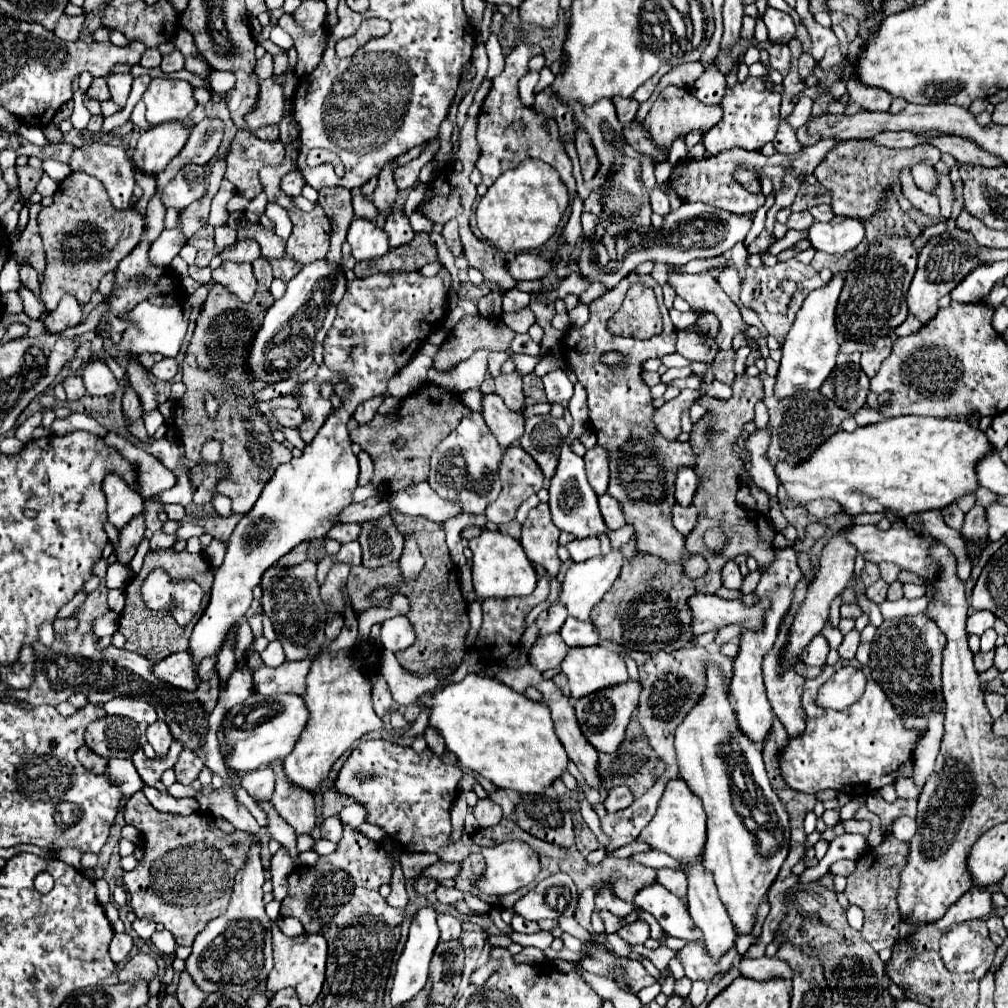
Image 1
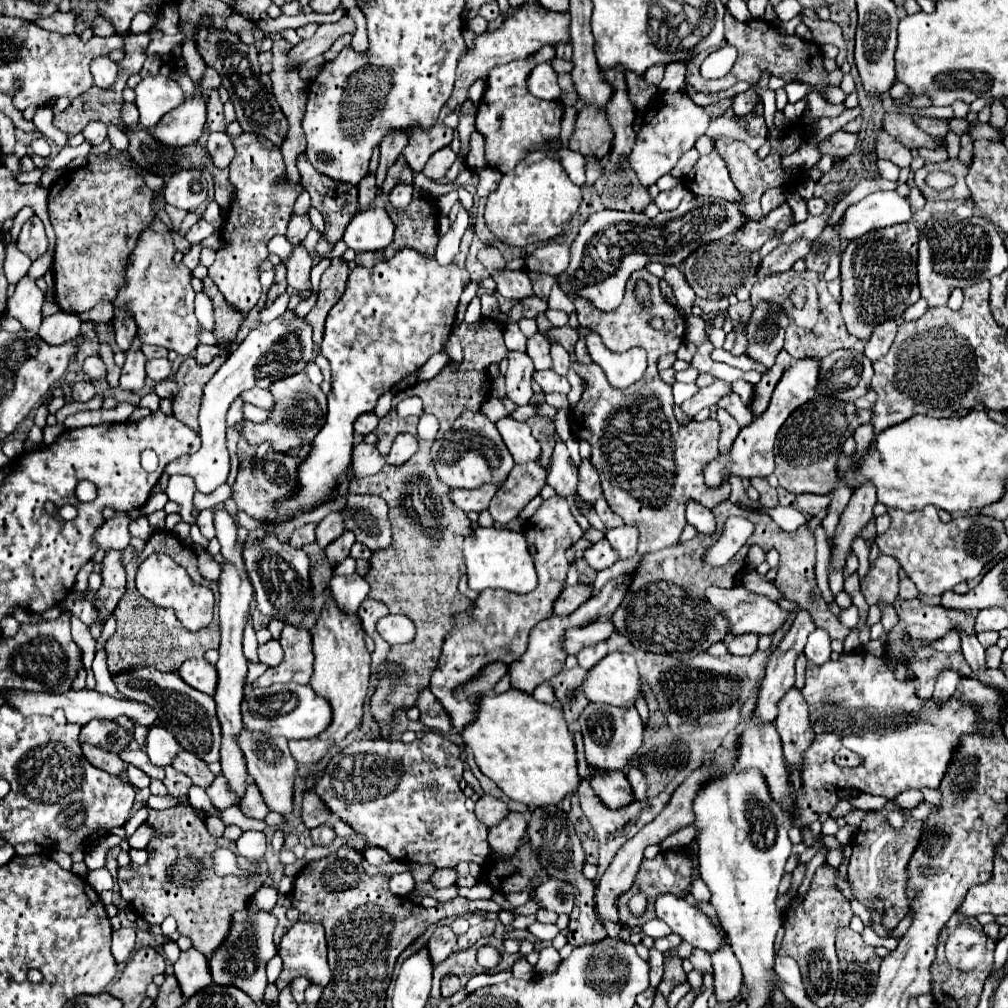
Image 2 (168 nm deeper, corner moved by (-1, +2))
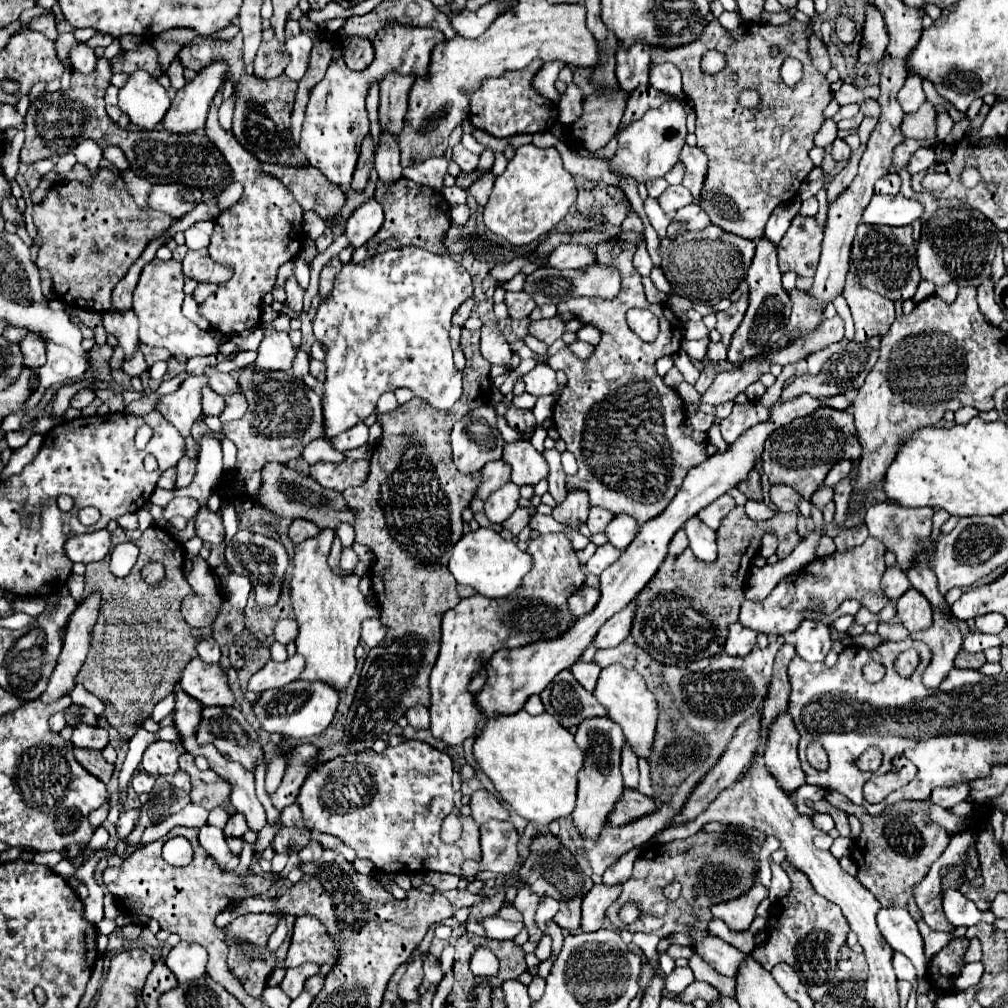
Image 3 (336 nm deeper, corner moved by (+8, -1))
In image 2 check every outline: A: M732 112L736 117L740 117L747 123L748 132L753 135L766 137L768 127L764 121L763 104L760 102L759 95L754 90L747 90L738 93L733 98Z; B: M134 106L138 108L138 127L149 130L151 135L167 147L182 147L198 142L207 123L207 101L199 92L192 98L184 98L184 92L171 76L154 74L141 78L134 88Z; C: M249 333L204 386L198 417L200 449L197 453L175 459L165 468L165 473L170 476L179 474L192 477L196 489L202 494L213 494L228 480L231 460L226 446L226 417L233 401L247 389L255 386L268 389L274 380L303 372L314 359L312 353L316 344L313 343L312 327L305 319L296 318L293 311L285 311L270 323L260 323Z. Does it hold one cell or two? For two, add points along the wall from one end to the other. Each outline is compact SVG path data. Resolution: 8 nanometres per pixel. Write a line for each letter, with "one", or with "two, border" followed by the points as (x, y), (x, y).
A: two, border (759, 101), (754, 110), (742, 118)
B: two, border (185, 100), (170, 110), (150, 131)
C: one

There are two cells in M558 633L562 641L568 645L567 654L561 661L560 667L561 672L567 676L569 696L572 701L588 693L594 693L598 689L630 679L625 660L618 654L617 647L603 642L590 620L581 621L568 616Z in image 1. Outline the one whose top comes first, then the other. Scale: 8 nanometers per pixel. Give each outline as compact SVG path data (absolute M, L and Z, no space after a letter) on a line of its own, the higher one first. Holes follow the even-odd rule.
M568 616L558 633L568 647L586 647L602 643L590 620L581 621L576 617Z
M603 641L593 646L568 647L560 667L561 672L567 676L569 696L572 701L580 699L588 693L594 693L598 689L604 689L606 686L616 685L630 679L625 660L618 654L617 647Z

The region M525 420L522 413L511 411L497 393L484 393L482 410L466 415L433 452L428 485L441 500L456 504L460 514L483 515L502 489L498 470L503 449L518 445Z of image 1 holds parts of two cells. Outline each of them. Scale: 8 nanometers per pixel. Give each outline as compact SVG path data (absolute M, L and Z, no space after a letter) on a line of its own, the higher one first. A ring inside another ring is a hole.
M494 392L483 394L480 413L500 447L518 445L526 420L522 413L511 411L502 397Z
M471 411L433 452L428 485L441 500L456 504L460 514L483 515L502 489L498 480L502 454L503 448L491 434L482 414Z

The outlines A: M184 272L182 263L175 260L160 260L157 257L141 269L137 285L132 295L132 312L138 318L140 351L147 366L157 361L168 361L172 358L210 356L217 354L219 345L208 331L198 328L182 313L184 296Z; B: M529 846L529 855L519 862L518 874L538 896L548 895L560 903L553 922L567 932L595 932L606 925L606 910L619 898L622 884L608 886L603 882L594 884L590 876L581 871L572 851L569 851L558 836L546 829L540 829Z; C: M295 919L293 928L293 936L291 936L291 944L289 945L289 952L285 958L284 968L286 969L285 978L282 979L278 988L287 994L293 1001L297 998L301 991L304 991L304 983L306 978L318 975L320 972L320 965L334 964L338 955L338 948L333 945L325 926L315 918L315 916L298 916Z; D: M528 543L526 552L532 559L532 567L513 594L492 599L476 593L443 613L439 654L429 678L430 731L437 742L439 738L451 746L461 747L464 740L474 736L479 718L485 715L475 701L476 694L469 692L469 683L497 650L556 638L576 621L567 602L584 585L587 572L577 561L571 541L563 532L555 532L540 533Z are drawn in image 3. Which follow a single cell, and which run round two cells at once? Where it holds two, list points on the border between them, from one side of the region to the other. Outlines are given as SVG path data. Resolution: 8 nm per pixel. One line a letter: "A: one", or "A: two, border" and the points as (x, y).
A: two, border (140, 344), (144, 343), (154, 347), (162, 347), (172, 356)
B: two, border (594, 884), (582, 898), (580, 919), (580, 928), (582, 930)
C: two, border (320, 964), (306, 961), (286, 969)
D: one

